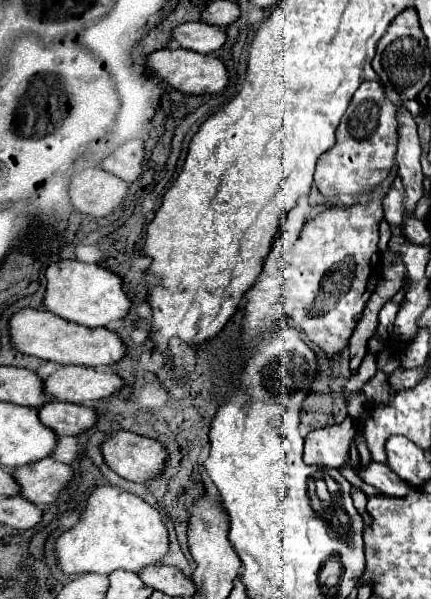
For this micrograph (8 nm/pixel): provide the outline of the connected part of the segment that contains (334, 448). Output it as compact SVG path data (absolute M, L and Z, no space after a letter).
M350 416L340 424L312 430L306 436L304 462L330 468L344 466L350 458L350 444L354 434L356 434L356 420Z

